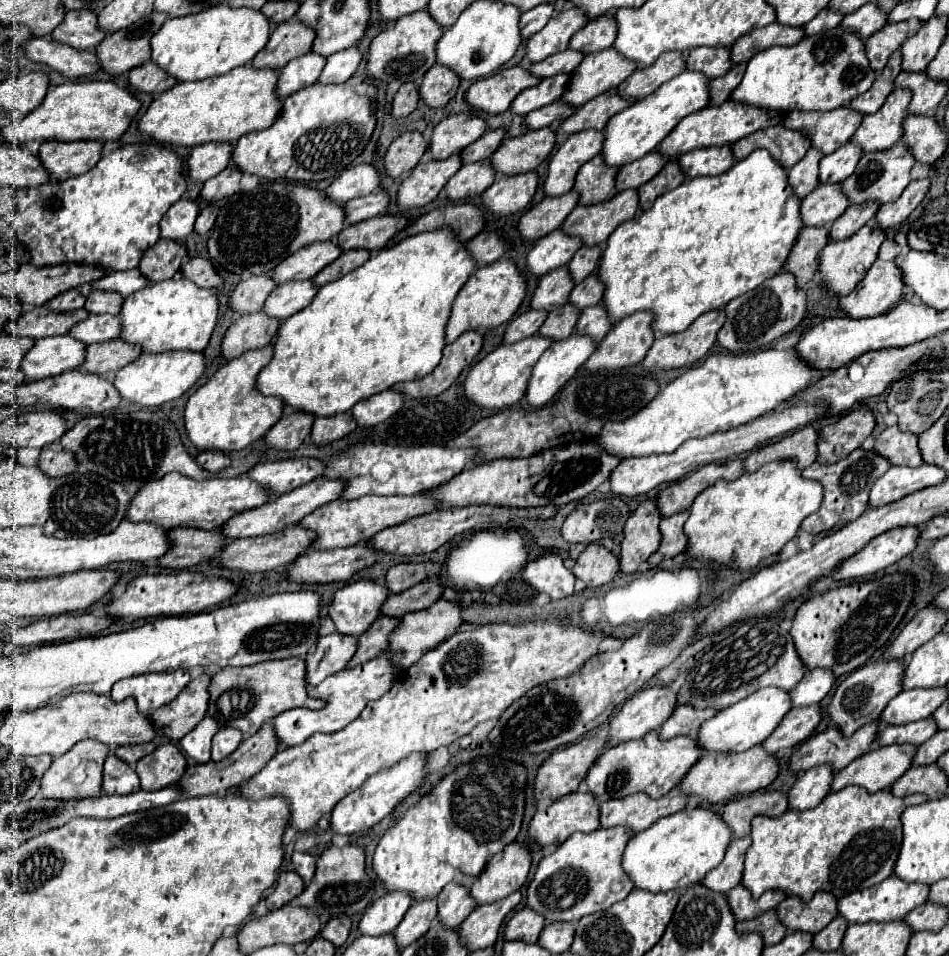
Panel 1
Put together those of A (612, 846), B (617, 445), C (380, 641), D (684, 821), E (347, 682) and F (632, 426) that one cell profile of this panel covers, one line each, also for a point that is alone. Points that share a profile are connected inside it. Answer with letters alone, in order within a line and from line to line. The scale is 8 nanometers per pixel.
A
B F
C
D
E

